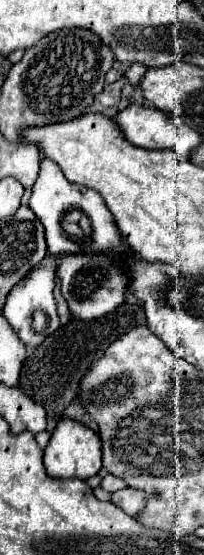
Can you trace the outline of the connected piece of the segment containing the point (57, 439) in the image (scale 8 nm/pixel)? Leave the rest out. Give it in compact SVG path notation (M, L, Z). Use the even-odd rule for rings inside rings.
M63 418L57 424L57 428L55 428L47 448L45 448L43 464L45 464L47 474L51 478L79 478L79 480L87 480L87 478L95 476L101 470L101 440L99 440L99 436L93 430L89 430L81 422Z

